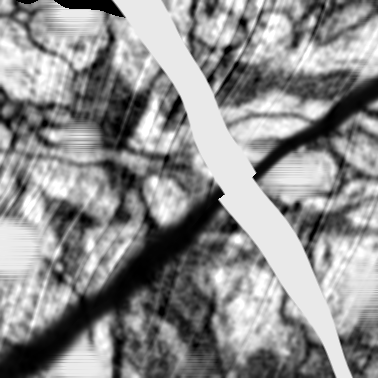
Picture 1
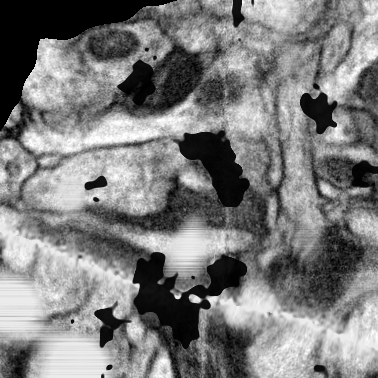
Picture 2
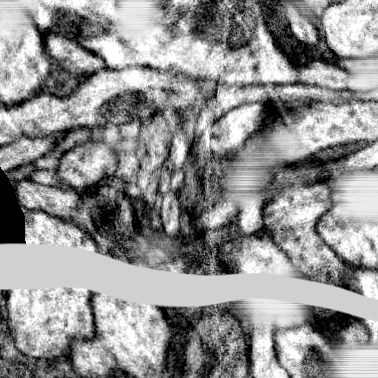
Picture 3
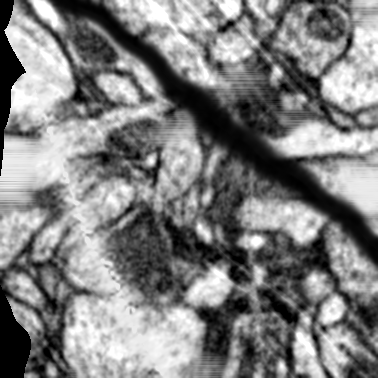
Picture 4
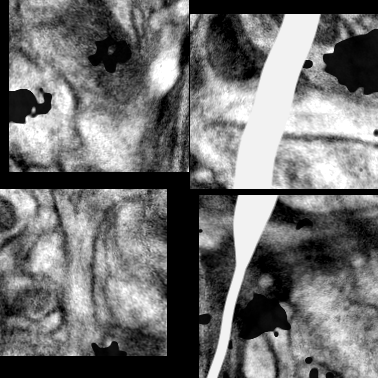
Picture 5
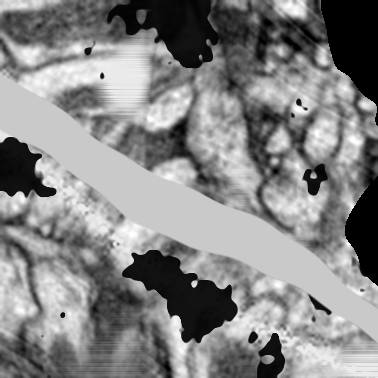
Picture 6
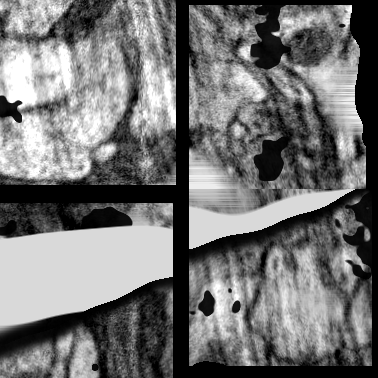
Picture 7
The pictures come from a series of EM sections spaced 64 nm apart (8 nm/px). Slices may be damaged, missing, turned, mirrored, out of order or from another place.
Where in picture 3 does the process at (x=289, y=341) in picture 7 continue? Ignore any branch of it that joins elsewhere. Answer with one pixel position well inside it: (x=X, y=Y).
(x=48, y=296)

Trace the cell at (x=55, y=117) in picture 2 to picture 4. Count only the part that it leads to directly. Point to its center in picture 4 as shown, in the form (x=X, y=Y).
(x=368, y=119)

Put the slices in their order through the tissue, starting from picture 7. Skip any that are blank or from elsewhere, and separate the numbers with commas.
7, 5, 2, 4, 3, 1, 6

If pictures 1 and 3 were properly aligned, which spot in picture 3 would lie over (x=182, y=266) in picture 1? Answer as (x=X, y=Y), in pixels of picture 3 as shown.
(x=175, y=260)

